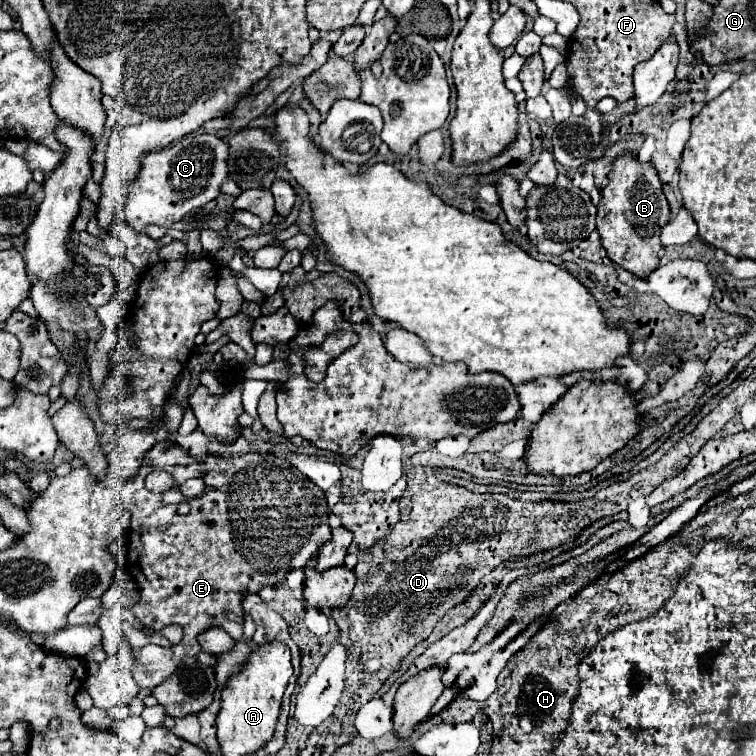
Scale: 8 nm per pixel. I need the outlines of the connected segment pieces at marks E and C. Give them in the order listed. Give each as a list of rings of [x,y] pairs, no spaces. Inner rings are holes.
[[[166,440],[154,444],[146,454],[138,474],[122,488],[122,504],[132,512],[130,528],[130,570],[138,584],[140,599],[133,607],[137,620],[144,626],[160,631],[168,624],[178,624],[184,630],[180,644],[170,648],[158,648],[146,644],[134,662],[132,676],[140,688],[152,690],[170,676],[176,666],[200,652],[196,636],[212,626],[220,626],[226,620],[238,624],[244,622],[242,598],[248,592],[258,592],[262,586],[276,586],[292,568],[304,568],[304,564],[318,552],[320,544],[328,540],[328,502],[324,492],[312,484],[302,472],[292,466],[286,466],[272,454],[246,454],[240,458],[218,458],[210,456],[204,462],[190,456],[184,448],[174,446]],[[154,470],[166,470],[174,476],[176,484],[188,478],[202,478],[206,484],[204,495],[199,499],[187,499],[191,506],[188,516],[176,512],[178,504],[184,502],[184,496],[178,488],[172,488],[162,494],[154,494],[144,488],[144,478]]]
[[[188,134],[176,144],[154,150],[144,156],[138,180],[132,184],[128,206],[124,210],[126,222],[138,232],[146,234],[146,224],[172,228],[190,210],[204,206],[220,194],[220,184],[228,178],[228,144],[216,134]]]

